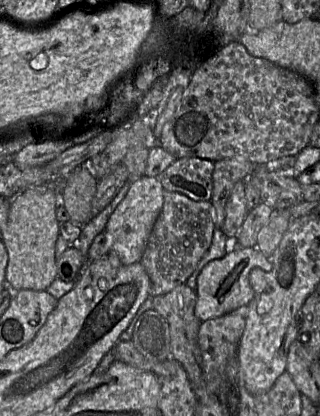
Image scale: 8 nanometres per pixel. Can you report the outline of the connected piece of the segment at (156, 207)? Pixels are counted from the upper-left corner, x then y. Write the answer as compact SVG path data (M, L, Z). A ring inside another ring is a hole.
M143 176L130 186L124 199L110 215L105 232L112 236L111 254L115 254L122 265L131 265L141 260L163 204L164 188L160 180Z

